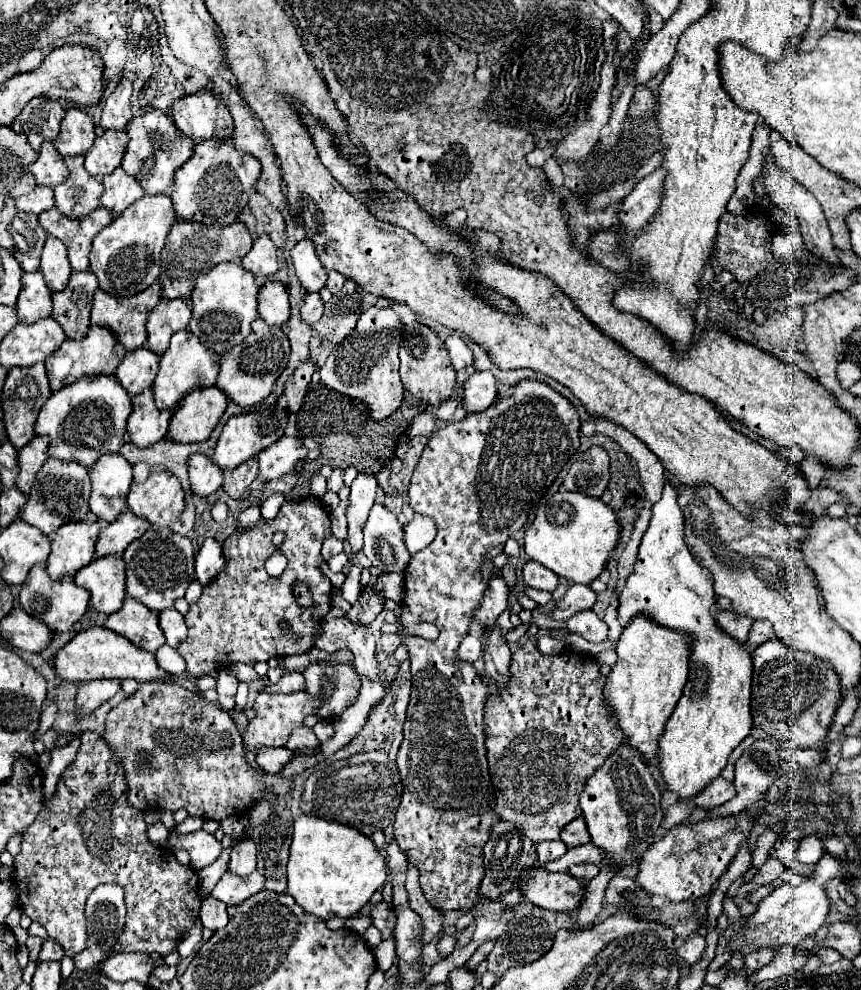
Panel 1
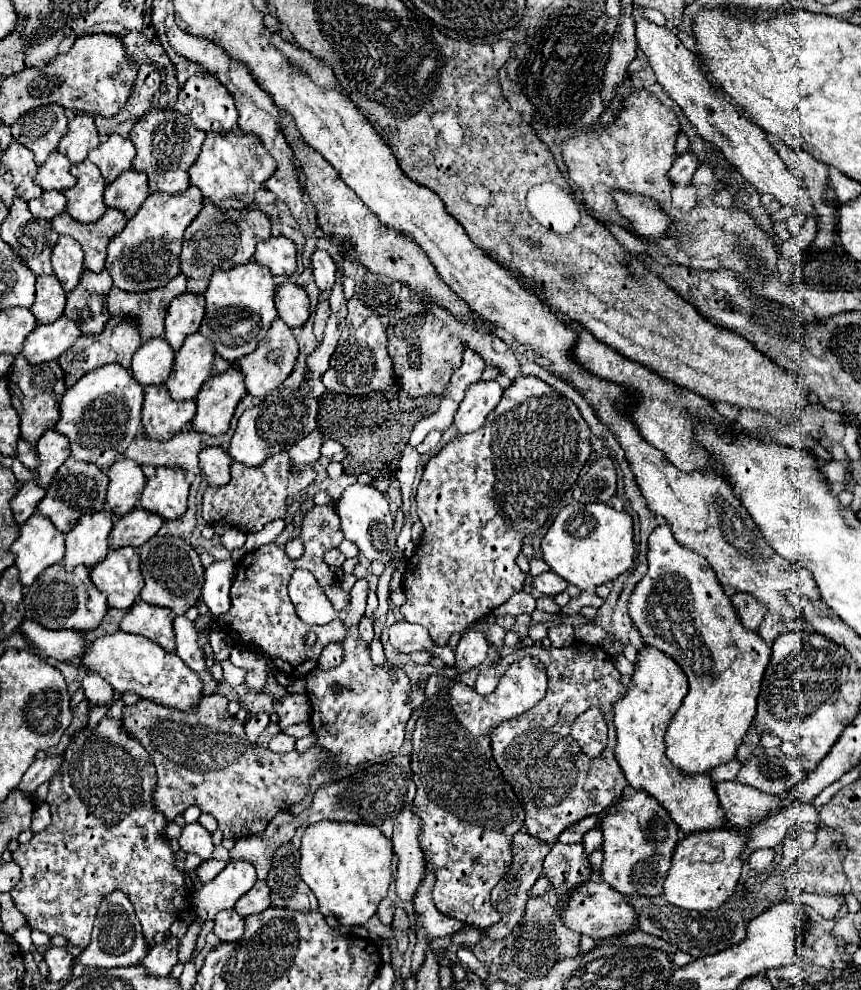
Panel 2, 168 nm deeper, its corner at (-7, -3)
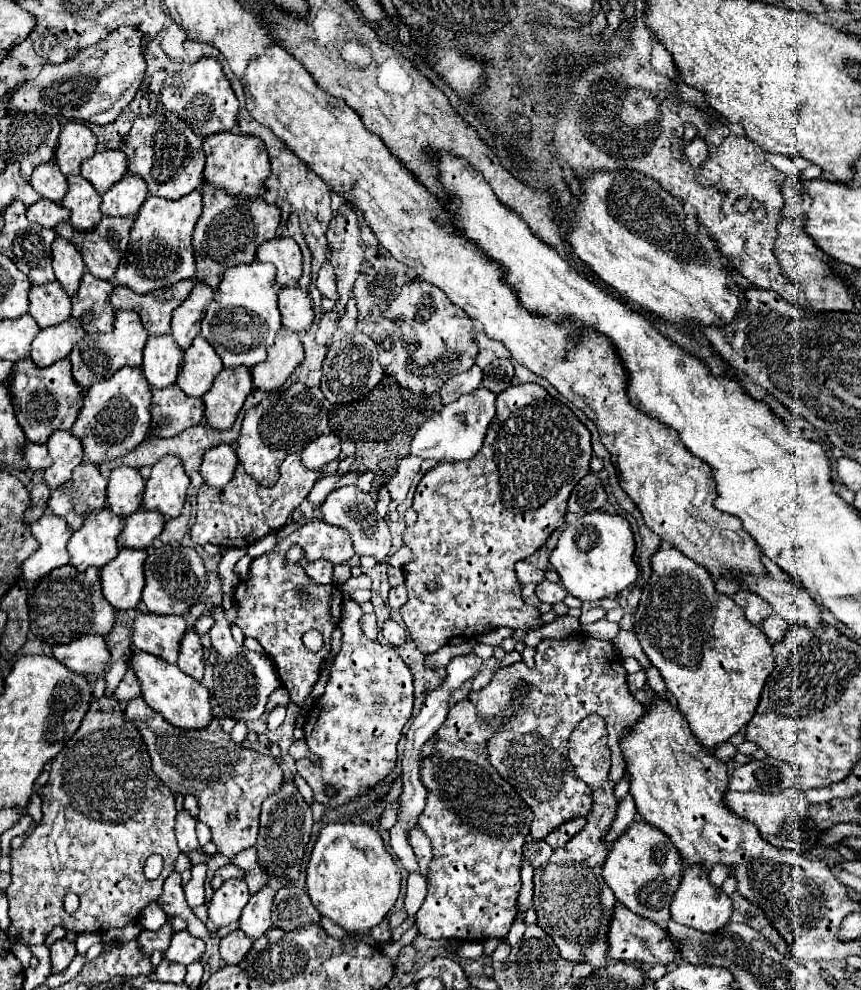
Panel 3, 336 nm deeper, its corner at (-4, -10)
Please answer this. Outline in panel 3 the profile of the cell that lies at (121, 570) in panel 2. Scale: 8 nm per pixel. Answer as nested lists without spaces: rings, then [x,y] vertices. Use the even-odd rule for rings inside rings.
[[[121,549],[113,561],[101,567],[99,571],[101,591],[103,591],[103,597],[115,609],[137,607],[143,585],[145,585],[145,577],[143,577],[145,557],[147,557],[145,551]]]

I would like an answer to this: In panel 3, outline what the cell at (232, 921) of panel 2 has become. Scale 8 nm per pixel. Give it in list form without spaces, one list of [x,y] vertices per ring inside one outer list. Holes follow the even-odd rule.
[[[241,929],[237,931],[231,931],[229,935],[225,935],[221,941],[219,941],[219,953],[221,953],[221,959],[225,963],[239,963],[243,959],[243,955],[249,951],[251,947],[251,939],[247,935],[243,935]]]

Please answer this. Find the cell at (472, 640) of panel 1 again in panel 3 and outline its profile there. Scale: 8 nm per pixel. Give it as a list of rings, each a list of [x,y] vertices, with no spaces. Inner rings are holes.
[[[391,619],[383,625],[383,637],[385,637],[385,639],[387,639],[387,643],[389,643],[389,645],[393,645],[393,647],[399,647],[399,645],[403,645],[403,643],[407,641],[405,629],[403,629],[399,623],[391,621]]]

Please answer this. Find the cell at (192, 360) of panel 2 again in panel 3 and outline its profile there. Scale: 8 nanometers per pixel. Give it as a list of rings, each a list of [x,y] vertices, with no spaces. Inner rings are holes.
[[[197,335],[183,355],[177,385],[189,397],[201,397],[211,387],[215,375],[219,375],[221,369],[223,363],[219,355],[215,355],[213,347],[201,335]]]

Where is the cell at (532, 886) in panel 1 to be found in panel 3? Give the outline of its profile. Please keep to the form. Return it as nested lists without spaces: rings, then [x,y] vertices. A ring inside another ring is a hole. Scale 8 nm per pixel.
[[[617,903],[613,909],[609,931],[607,931],[607,955],[611,959],[621,959],[621,961],[641,961],[641,963],[649,963],[649,965],[655,965],[655,963],[671,965],[671,961],[675,959],[675,949],[673,949],[667,933],[663,931],[663,927],[651,923],[649,919],[635,915],[633,911],[627,911],[627,907]]]

